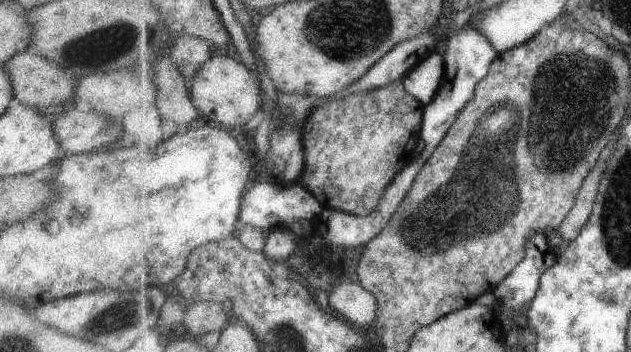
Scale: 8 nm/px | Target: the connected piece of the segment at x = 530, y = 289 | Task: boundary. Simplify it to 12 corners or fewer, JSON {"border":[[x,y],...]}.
{"border":[[545,233],[492,292],[509,311],[536,297],[559,251]]}

